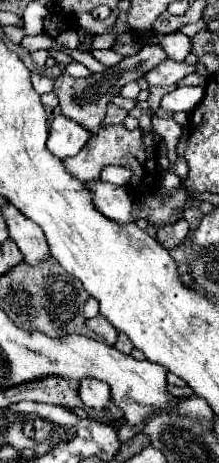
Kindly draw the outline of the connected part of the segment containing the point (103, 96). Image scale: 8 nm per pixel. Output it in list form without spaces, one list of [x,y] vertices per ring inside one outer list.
[[[149,43],[149,45],[143,45],[139,53],[127,57],[125,61],[121,61],[119,65],[115,67],[107,67],[103,73],[97,73],[97,75],[91,75],[89,79],[75,79],[67,73],[63,73],[61,77],[55,79],[55,85],[53,85],[53,93],[57,95],[59,99],[59,107],[61,107],[61,113],[69,119],[73,119],[75,123],[79,123],[83,129],[91,131],[91,133],[97,133],[99,127],[101,127],[101,121],[105,117],[105,109],[107,109],[107,103],[113,95],[119,95],[121,87],[127,83],[127,81],[135,81],[139,79],[141,75],[145,75],[149,69],[153,69],[157,63],[161,63],[163,59],[167,59],[165,51],[161,49],[161,45],[155,45],[155,43]]]

